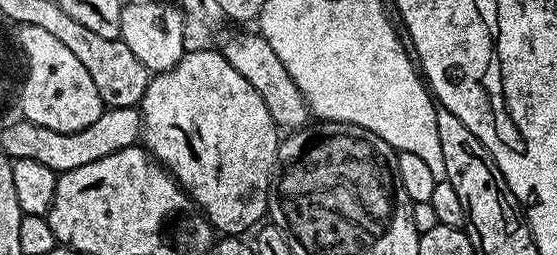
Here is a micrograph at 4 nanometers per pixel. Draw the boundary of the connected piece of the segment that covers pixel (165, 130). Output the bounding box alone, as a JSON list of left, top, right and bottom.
[138,50,282,236]

